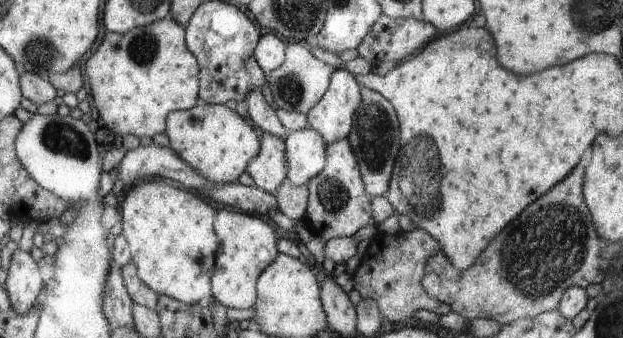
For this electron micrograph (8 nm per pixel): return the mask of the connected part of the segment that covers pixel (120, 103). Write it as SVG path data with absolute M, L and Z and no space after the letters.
M172 17L122 34L106 31L106 36L86 62L86 76L103 122L121 136L133 134L141 139L164 133L170 114L191 109L200 102L200 62L186 46L185 28Z

